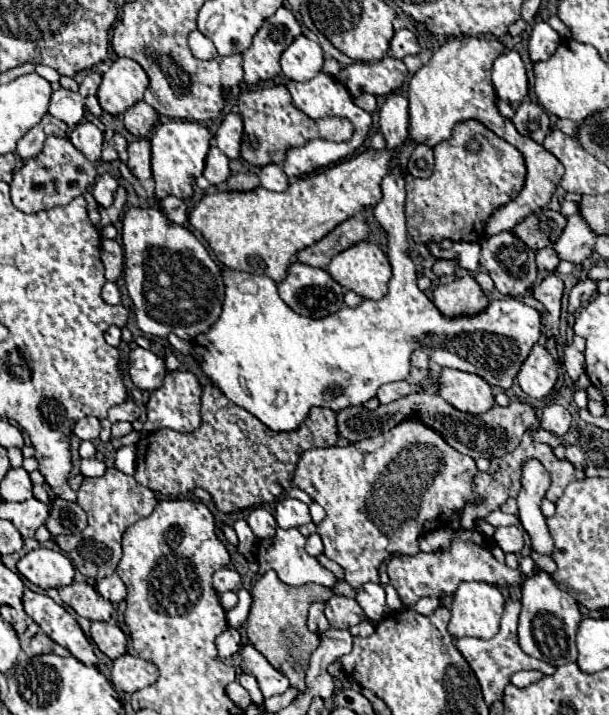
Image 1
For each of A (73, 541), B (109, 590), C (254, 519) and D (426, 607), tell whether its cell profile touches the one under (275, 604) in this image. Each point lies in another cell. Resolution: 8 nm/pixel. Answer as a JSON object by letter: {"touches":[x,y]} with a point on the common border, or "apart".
{"A":"apart","B":"apart","C":"apart","D":"apart"}

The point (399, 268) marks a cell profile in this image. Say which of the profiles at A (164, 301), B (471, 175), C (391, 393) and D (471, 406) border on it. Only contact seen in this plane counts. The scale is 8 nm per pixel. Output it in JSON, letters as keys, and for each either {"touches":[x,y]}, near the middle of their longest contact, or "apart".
{"A":{"touches":[221,307]},"B":{"touches":[404,204]},"C":{"touches":[388,382]},"D":{"touches":[469,372]}}

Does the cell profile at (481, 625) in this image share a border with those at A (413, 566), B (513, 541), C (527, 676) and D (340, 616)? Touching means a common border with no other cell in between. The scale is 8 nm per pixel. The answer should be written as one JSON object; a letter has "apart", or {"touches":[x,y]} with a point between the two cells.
{"A":{"touches":[475,581]},"B":"apart","C":"apart","D":"apart"}

